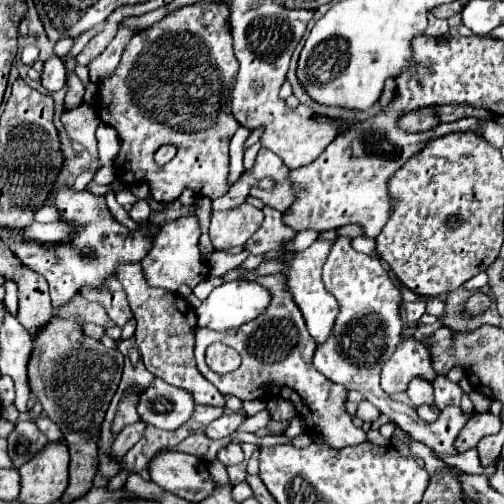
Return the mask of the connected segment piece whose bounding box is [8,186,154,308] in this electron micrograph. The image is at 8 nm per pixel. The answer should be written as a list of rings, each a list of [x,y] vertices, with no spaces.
[[[64,186],[52,194],[50,204],[60,212],[60,220],[68,222],[76,228],[76,234],[66,242],[40,246],[34,242],[10,244],[8,248],[18,256],[22,264],[42,274],[50,284],[52,306],[64,306],[70,302],[74,294],[80,294],[82,288],[102,290],[106,286],[106,278],[116,272],[120,264],[134,264],[150,250],[152,238],[146,236],[148,224],[140,226],[138,232],[130,232],[124,224],[120,224],[104,204],[104,196],[94,196],[90,192],[78,192],[72,186]]]

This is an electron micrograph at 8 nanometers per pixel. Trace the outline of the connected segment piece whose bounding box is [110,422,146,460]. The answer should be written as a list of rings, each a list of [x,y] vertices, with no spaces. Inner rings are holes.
[[[140,422],[122,428],[122,432],[116,436],[116,440],[114,440],[114,444],[112,444],[112,450],[110,450],[112,460],[122,460],[122,458],[126,456],[126,452],[142,438],[144,428],[146,428],[146,426],[140,424]]]

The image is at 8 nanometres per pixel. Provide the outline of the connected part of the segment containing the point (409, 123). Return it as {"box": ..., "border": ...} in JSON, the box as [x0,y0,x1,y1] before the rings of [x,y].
{"box":[400,108,440,132],"border":[[[422,108],[400,118],[400,126],[406,128],[408,132],[424,132],[424,130],[434,128],[438,122],[440,120],[438,120],[436,108]]]}

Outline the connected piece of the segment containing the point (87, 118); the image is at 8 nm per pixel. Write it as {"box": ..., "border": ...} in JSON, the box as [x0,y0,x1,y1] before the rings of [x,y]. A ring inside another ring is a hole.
{"box":[60,104,100,160],"border":[[[82,104],[70,112],[64,112],[60,116],[60,122],[64,124],[66,128],[66,134],[70,140],[82,144],[94,160],[98,160],[98,150],[94,148],[94,132],[100,124],[98,116],[96,116],[96,110],[92,104]]]}

